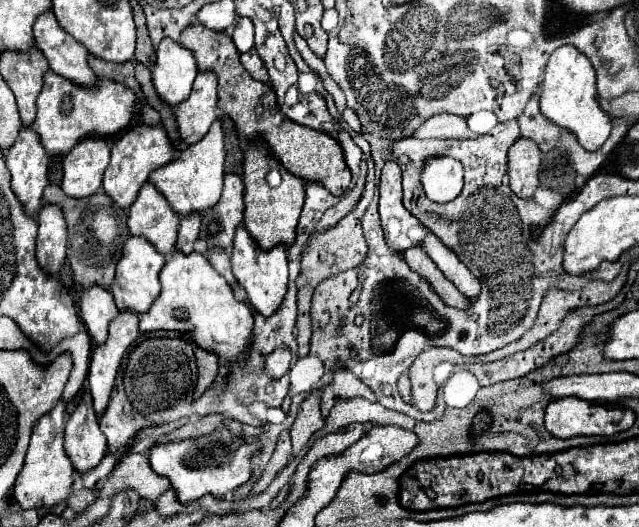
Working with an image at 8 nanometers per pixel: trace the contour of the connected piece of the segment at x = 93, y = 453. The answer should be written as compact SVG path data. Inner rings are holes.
M85 391L77 409L65 421L65 453L77 471L89 471L103 459L107 441L97 423L91 393Z

